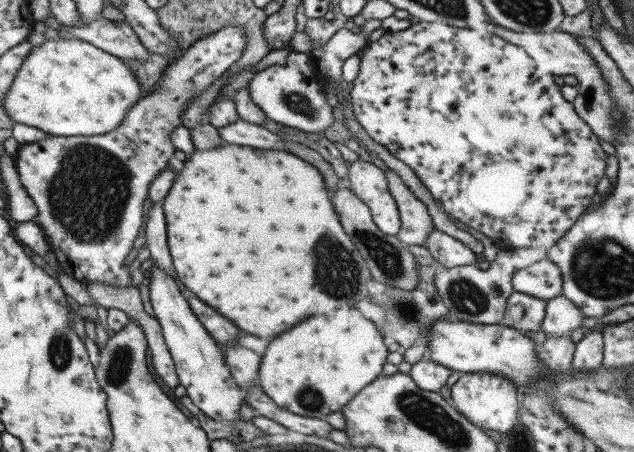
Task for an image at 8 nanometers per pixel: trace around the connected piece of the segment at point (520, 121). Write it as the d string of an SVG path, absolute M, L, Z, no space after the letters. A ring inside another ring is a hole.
M416 23L416 25L411 25L408 29L404 29L398 32L385 32L380 39L374 42L368 42L366 46L364 46L359 54L360 58L360 71L358 71L358 75L356 75L356 80L353 82L354 88L351 90L350 98L351 104L353 105L354 115L357 117L357 120L360 122L360 125L368 132L368 135L380 145L384 146L394 157L400 159L400 161L406 163L406 165L410 166L416 175L420 178L420 181L426 186L426 189L432 194L432 197L435 201L440 201L442 203L442 207L444 207L445 212L452 217L452 219L458 219L460 223L464 223L464 225L468 225L469 227L473 227L476 231L480 231L480 233L484 233L488 237L492 237L496 239L498 237L498 241L504 241L504 243L508 243L508 245L514 245L514 247L530 247L530 249L534 249L536 253L540 253L540 259L546 259L546 249L548 247L552 247L558 239L562 239L564 237L564 233L576 223L576 219L584 213L584 211L588 211L588 207L590 207L590 203L594 201L594 195L596 195L596 185L598 185L598 181L606 175L606 155L604 149L598 143L598 136L592 131L592 128L588 126L588 124L578 116L578 112L576 112L574 104L570 101L567 101L560 92L561 87L556 85L556 79L554 76L547 71L545 71L542 67L536 63L527 53L522 49L522 47L518 47L517 45L506 43L504 39L500 39L500 37L496 37L496 35L480 35L480 33L476 33L475 30L466 31L466 29L458 29L458 27L450 27L449 25L444 25L444 23Z

